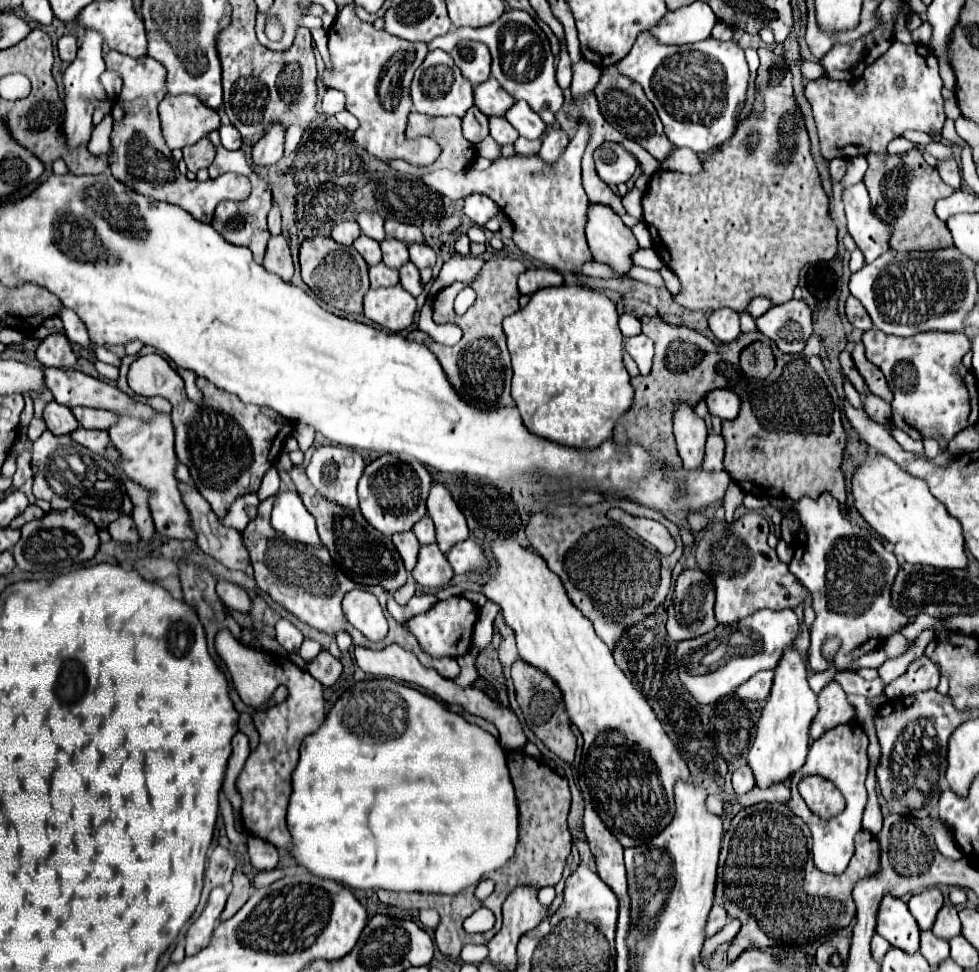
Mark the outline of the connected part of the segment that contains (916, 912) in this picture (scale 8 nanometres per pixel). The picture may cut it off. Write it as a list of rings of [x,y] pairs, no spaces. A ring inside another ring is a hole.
[[[928,889],[918,895],[912,895],[912,899],[908,901],[908,907],[910,907],[910,913],[914,915],[914,919],[918,921],[918,927],[922,931],[930,929],[938,909],[942,907],[942,893],[940,893],[940,889]]]

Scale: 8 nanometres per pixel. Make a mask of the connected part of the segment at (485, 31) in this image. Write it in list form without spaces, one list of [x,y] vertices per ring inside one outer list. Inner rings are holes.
[[[510,9],[506,11],[498,21],[486,25],[486,27],[452,27],[448,34],[436,37],[428,43],[428,49],[441,50],[450,53],[462,40],[482,41],[488,45],[492,53],[492,77],[498,79],[498,83],[514,97],[524,99],[536,113],[542,109],[550,109],[556,113],[562,103],[562,89],[556,83],[556,69],[554,69],[554,57],[550,53],[548,39],[544,31],[538,27],[538,23],[524,11]]]

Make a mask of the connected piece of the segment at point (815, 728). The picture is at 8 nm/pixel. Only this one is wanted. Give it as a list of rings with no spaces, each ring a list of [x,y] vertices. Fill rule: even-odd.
[[[836,681],[828,683],[820,691],[818,705],[820,705],[820,711],[814,717],[812,727],[810,727],[812,739],[818,739],[828,729],[834,729],[838,725],[848,725],[856,719],[856,709],[848,703],[846,693],[842,691],[842,687]]]

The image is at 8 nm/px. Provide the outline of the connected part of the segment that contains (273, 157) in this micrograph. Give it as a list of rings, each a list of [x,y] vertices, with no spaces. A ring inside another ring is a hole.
[[[280,123],[270,125],[270,129],[264,133],[264,137],[252,147],[252,159],[260,167],[268,167],[276,163],[284,155],[284,137],[286,129]]]

